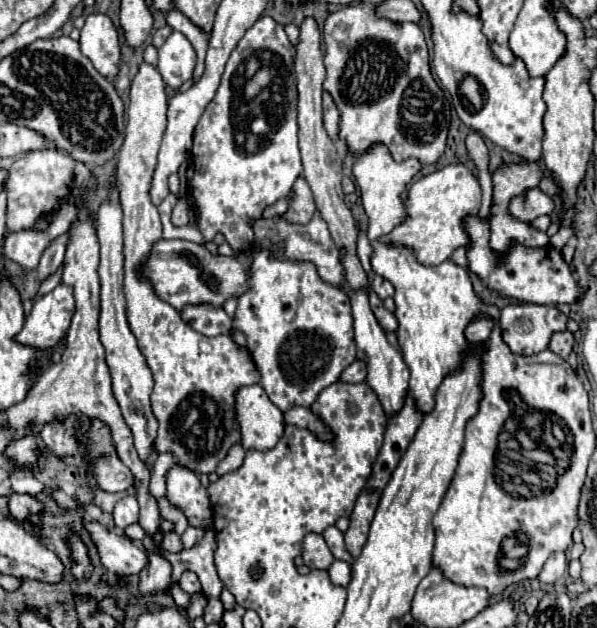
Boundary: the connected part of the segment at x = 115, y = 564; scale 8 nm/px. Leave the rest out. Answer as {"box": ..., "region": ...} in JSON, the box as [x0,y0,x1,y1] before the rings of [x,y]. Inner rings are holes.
{"box":[85,521,147,575],"region":[[[85,521],[85,531],[97,547],[101,565],[119,575],[137,575],[147,565],[145,551],[137,549],[127,537],[117,535],[97,521]]]}

